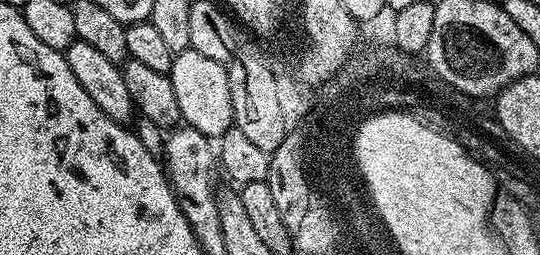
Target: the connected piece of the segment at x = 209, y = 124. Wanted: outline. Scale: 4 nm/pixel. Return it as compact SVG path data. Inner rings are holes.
M188 49L178 52L172 58L169 74L177 96L177 105L181 109L181 120L186 126L197 129L197 133L212 141L218 140L219 136L233 126L233 102L229 93L227 67L224 64Z

